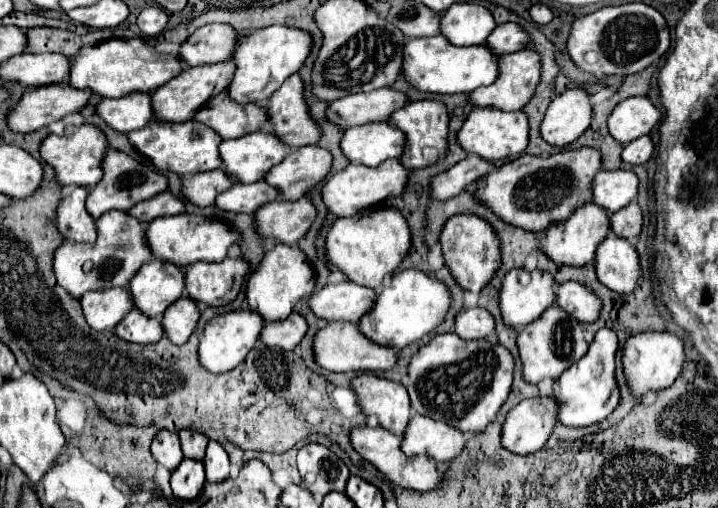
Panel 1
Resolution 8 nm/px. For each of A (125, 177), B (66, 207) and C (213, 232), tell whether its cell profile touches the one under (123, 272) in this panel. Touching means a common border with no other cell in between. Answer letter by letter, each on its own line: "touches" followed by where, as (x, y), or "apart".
A: touches (111, 210)
B: touches (86, 243)
C: touches (146, 244)

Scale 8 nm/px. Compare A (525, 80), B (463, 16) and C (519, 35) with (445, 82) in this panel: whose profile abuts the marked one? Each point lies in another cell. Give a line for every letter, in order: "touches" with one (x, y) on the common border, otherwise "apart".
A: touches (491, 82)
B: touches (456, 45)
C: touches (490, 51)

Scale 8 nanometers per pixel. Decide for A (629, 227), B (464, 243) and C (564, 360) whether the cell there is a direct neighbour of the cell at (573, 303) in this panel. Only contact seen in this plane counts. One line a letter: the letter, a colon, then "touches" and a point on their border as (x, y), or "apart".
A: apart
B: apart
C: touches (569, 313)

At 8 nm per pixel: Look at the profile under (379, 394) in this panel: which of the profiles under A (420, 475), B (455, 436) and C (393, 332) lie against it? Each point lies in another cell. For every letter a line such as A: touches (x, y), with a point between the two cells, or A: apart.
A: touches (390, 431)
B: touches (407, 424)
C: apart

